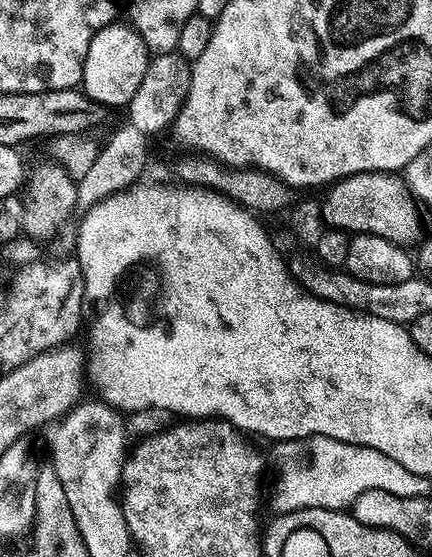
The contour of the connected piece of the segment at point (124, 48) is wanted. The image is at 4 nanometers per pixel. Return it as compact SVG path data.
M121 20L112 22L101 29L91 48L87 48L87 60L81 77L83 93L104 106L124 107L127 100L133 98L138 91L141 75L147 72L150 59L150 50L146 48L139 32L134 30L132 25Z

